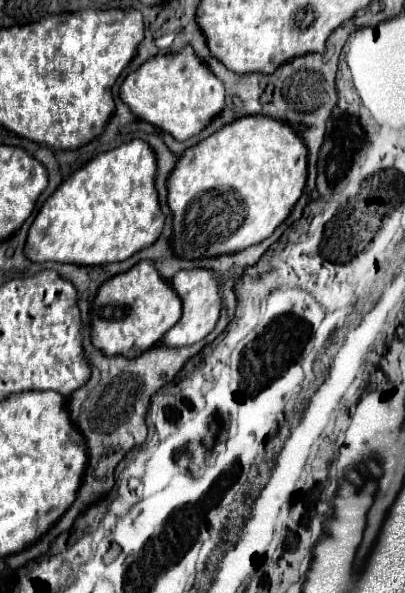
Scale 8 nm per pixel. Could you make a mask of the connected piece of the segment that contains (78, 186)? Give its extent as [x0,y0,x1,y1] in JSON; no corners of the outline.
[24,138,166,266]

